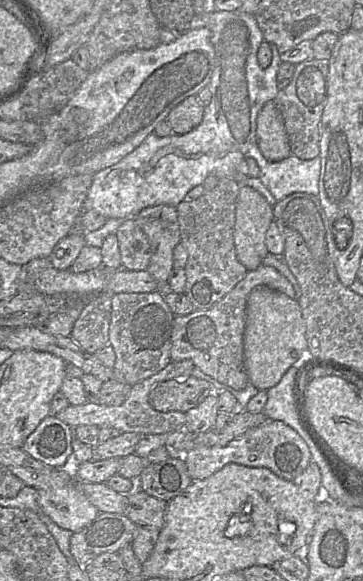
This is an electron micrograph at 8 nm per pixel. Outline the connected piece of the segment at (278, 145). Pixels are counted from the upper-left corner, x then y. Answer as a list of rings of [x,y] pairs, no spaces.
[[[275,101],[265,103],[258,113],[256,140],[268,161],[280,162],[291,155],[284,122]]]

